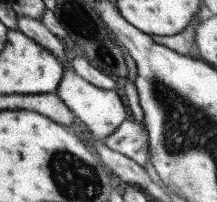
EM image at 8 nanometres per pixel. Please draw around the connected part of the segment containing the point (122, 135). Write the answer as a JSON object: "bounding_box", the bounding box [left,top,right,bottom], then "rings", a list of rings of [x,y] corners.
{"bounding_box":[102,120,150,166],"rings":[[[123,120],[117,129],[111,133],[111,135],[102,141],[109,149],[112,149],[113,151],[116,151],[117,153],[121,153],[121,155],[125,155],[125,157],[128,157],[129,159],[132,159],[137,165],[143,166],[145,161],[147,161],[147,157],[149,157],[150,161],[150,155],[148,154],[148,143],[147,143],[147,132],[145,132],[145,125],[143,124],[137,124],[137,122]]]}

